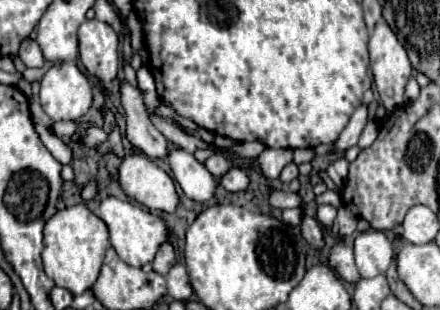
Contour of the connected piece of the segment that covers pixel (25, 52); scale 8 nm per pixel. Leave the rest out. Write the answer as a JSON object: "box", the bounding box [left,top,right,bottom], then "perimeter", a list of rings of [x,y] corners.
{"box":[20,39,44,67],"perimeter":[[[26,39],[20,47],[20,59],[26,63],[26,67],[44,67],[44,57],[42,57],[42,51],[38,47],[36,41],[32,39]]]}

